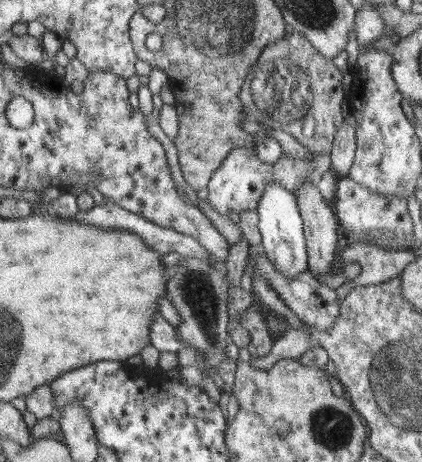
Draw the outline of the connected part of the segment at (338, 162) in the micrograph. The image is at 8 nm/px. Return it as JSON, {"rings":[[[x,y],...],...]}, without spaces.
{"rings":[[[343,122],[336,131],[330,151],[332,170],[339,177],[346,177],[355,159],[357,136],[355,128]]]}

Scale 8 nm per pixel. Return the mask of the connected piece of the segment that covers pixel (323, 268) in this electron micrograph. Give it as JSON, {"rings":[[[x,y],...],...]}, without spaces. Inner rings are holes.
{"rings":[[[306,181],[297,188],[295,199],[303,220],[309,272],[314,277],[314,280],[318,281],[319,275],[327,275],[332,270],[334,253],[336,252],[336,246],[338,246],[338,232],[336,232],[336,229],[339,227],[338,220],[334,209],[327,203],[319,188],[312,181]]]}

